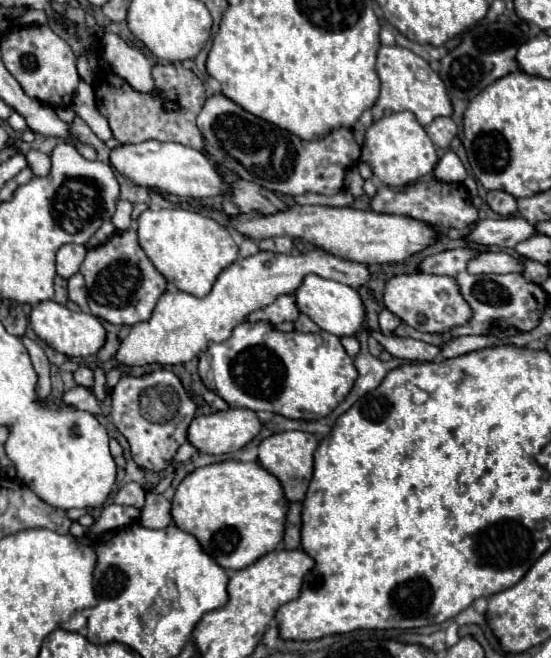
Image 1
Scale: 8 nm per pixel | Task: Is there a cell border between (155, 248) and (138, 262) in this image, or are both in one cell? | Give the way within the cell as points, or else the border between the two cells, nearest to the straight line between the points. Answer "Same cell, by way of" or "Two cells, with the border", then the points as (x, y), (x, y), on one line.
Two cells, with the border (135, 226), (142, 249), (146, 252), (148, 259), (152, 261), (154, 267), (166, 278), (170, 287)

